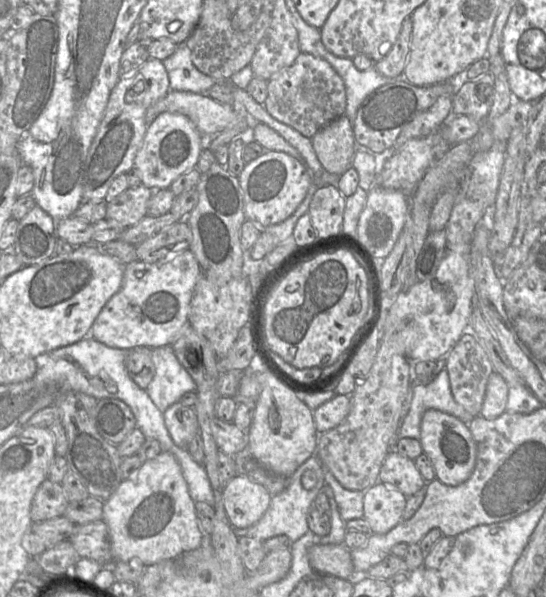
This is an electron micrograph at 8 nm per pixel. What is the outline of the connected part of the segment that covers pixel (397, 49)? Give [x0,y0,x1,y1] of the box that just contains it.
[373,17,412,78]

